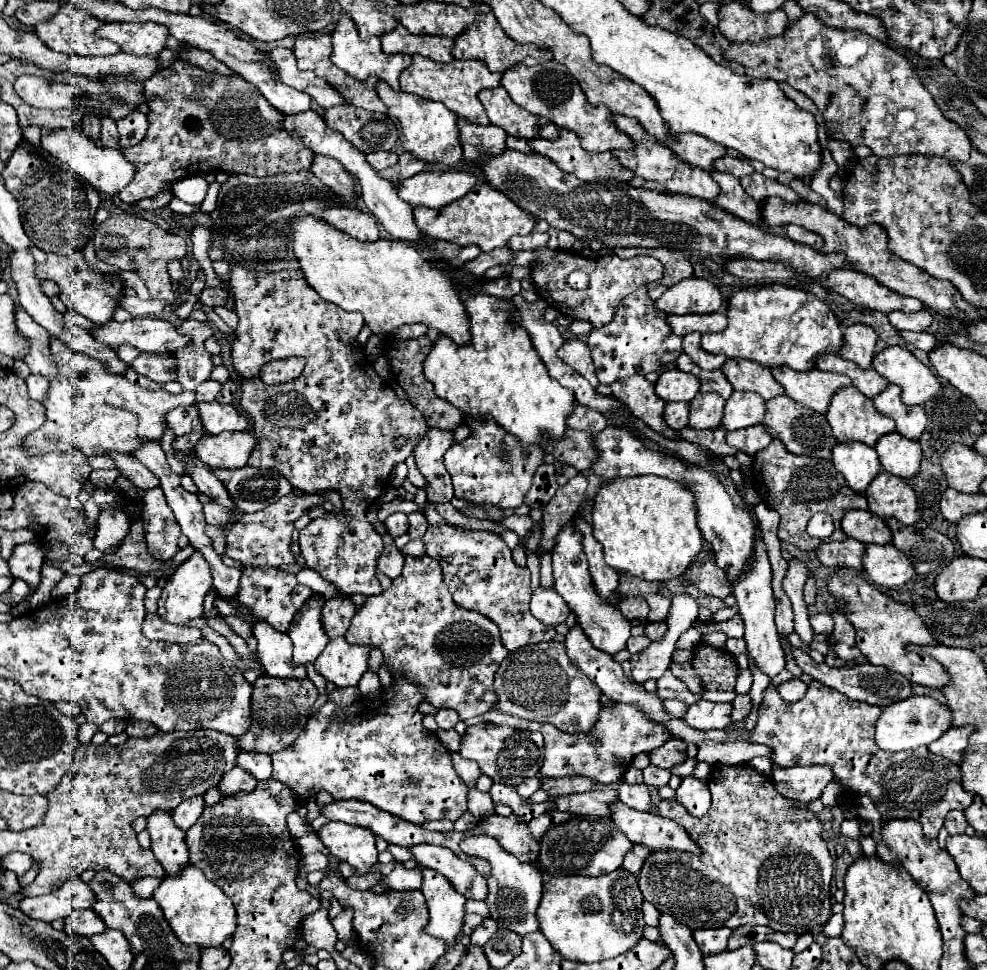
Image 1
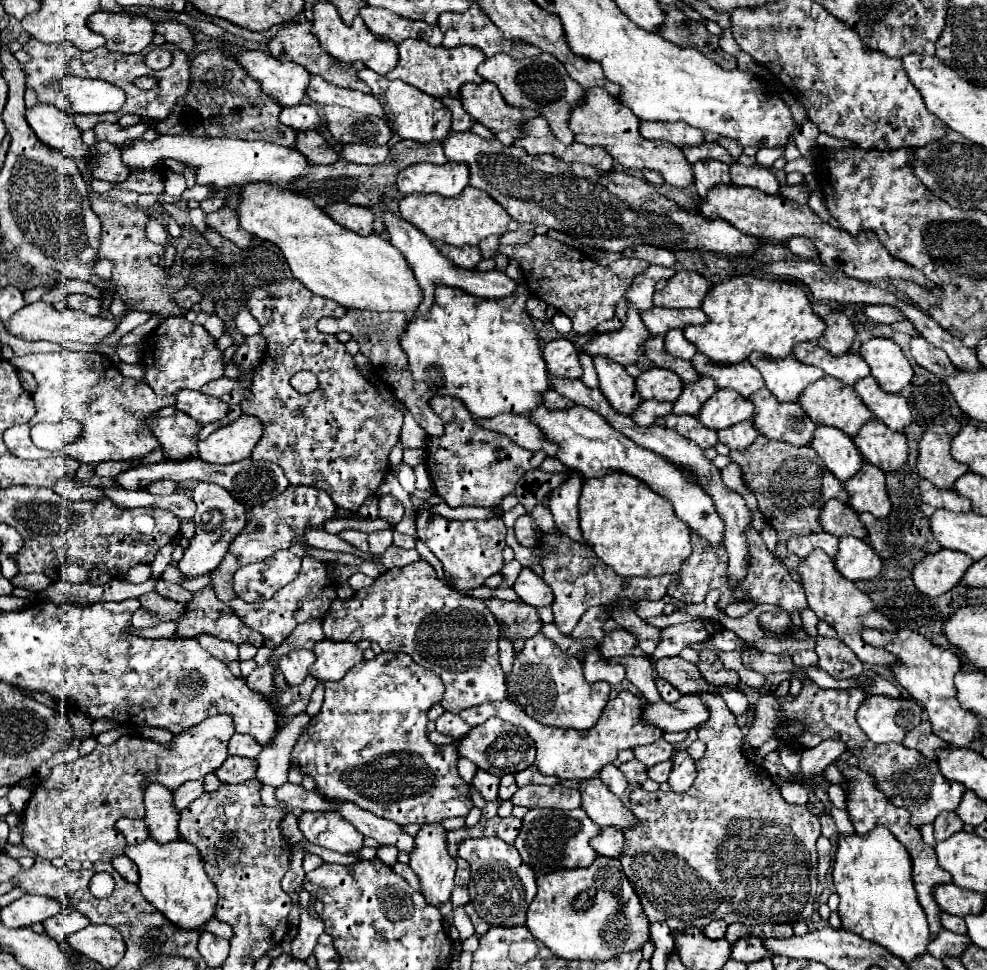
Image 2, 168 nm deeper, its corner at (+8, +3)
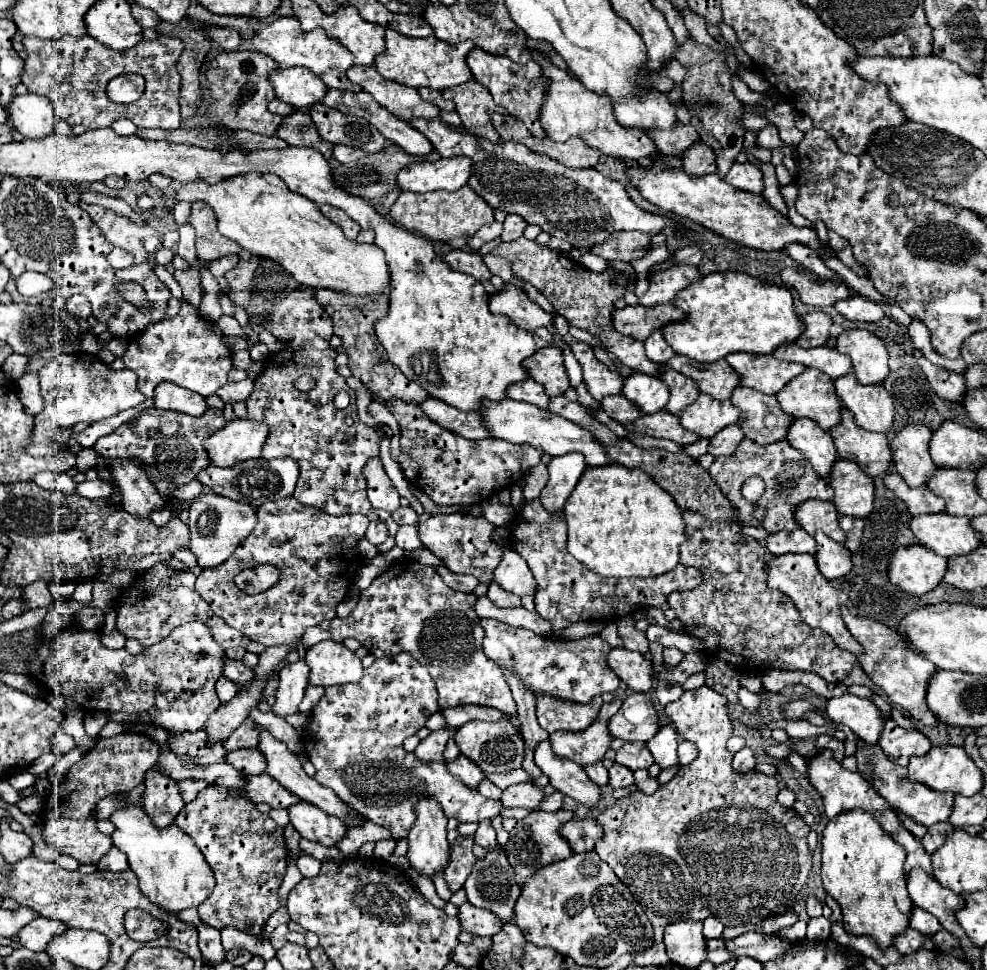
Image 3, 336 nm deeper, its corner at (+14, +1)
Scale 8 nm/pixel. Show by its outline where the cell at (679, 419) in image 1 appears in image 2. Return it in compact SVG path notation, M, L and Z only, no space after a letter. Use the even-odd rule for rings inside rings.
M646 400L646 402L638 404L636 410L632 410L632 418L640 426L650 426L656 422L656 418L666 416L670 412L672 412L672 404L660 404L656 400Z

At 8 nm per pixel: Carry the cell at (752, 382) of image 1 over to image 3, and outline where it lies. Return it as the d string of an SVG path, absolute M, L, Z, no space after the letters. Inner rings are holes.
M678 354L668 362L668 366L694 378L698 382L698 388L704 394L710 394L712 398L718 398L718 400L728 400L732 392L740 386L738 372L734 372L726 360L702 364Z

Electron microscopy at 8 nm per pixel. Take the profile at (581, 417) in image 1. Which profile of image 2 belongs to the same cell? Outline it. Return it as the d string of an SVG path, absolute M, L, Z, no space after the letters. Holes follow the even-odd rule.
M548 388L548 392L544 392L544 406L548 410L558 410L558 408L570 408L574 404L572 404L572 400L560 396L554 388Z

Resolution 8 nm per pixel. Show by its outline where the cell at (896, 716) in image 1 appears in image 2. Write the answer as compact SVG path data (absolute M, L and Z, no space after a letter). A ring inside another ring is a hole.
M868 696L864 704L860 704L856 720L874 744L900 742L906 732L922 722L922 708L914 700Z

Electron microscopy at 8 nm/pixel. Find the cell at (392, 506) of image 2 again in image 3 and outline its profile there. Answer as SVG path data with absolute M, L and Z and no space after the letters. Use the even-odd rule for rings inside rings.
M372 458L370 464L366 464L364 472L374 472L368 474L368 498L372 508L382 508L386 512L396 512L400 508L400 494L390 482L390 478L384 474L380 458Z

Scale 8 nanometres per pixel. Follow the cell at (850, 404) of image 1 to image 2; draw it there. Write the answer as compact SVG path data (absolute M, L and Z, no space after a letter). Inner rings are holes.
M824 376L824 378L816 380L812 386L804 388L798 402L812 422L816 422L818 426L820 424L834 426L834 428L846 432L848 436L854 436L862 428L862 424L868 422L868 418L872 418L872 412L868 408L864 408L864 402L858 398L858 394L832 376Z

